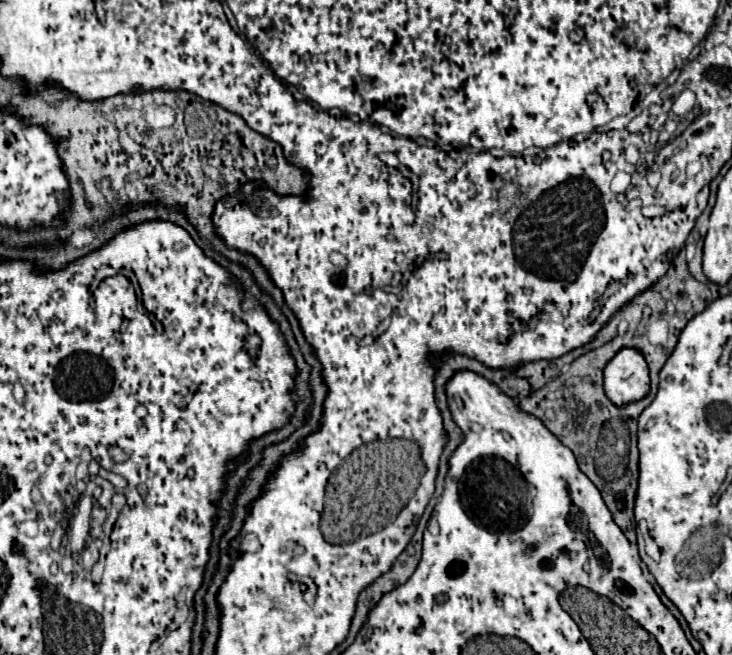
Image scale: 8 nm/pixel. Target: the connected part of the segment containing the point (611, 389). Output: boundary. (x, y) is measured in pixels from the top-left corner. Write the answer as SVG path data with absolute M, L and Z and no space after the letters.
M634 348L620 350L604 368L604 390L616 406L632 404L648 394L650 378L642 354Z

